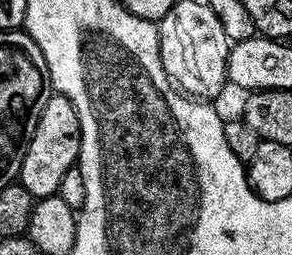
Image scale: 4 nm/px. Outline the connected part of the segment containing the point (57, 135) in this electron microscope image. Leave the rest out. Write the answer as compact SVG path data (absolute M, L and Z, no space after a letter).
M48 96L37 119L37 127L27 144L25 155L21 159L18 184L23 185L25 191L29 191L36 199L56 196L65 175L70 169L76 168L80 147L81 123L77 119L73 103L68 97Z

